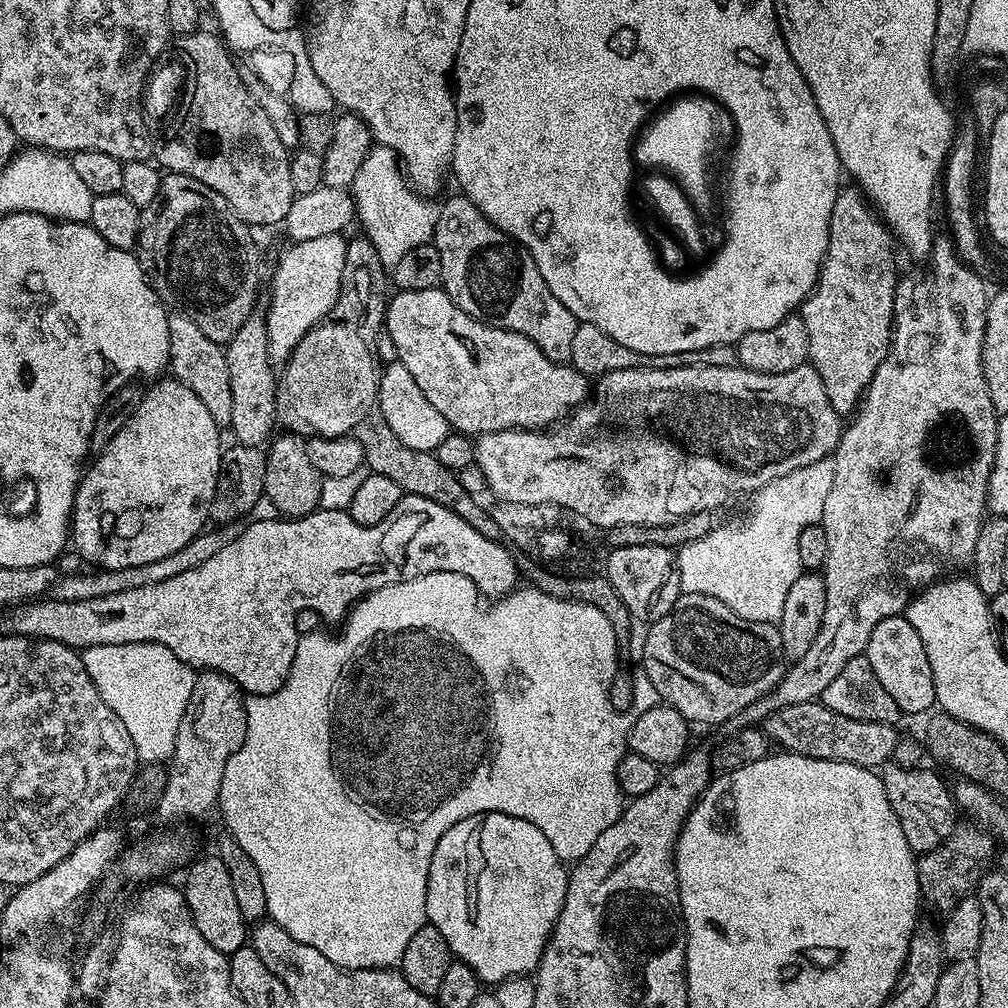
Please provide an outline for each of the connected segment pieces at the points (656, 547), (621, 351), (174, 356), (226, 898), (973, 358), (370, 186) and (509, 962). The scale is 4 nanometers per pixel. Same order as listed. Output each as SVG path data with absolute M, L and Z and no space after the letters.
M624 544L616 548L608 556L608 572L606 578L610 586L614 586L614 594L622 598L622 606L632 615L633 621L642 622L641 625L653 624L662 618L672 607L677 598L682 595L680 590L680 565L675 551L671 552L664 544Z
M577 323L574 330L574 339L572 349L570 350L570 363L583 376L589 378L599 378L610 374L614 370L630 370L631 368L657 368L658 370L670 370L671 368L695 368L697 366L705 368L706 366L722 366L723 368L735 368L738 361L736 359L735 344L715 344L706 346L702 350L693 352L679 352L678 354L666 354L665 356L650 356L646 358L626 346L622 342L610 338L610 334L605 334L603 330L598 330L598 326L593 324Z
M183 314L169 315L168 325L170 326L170 354L168 362L170 372L175 379L182 381L198 399L202 406L210 413L210 418L218 426L231 425L234 411L234 394L230 392L230 370L224 357L225 349L216 344L194 322Z
M208 854L201 860L193 859L187 865L184 874L184 901L194 918L194 926L198 926L198 934L202 934L202 938L206 938L206 942L210 942L210 946L214 946L214 950L218 950L224 956L234 955L237 950L245 947L250 936L250 928L238 910L238 901L230 883L226 862L222 862L215 854Z
M933 239L930 261L932 269L928 276L908 276L896 285L894 298L894 314L892 315L892 341L886 358L882 358L882 366L874 370L874 378L870 378L868 389L860 398L860 403L851 417L852 425L845 427L840 434L834 453L834 482L830 482L830 494L826 494L826 506L822 510L820 523L826 530L826 550L828 557L822 569L826 582L826 615L822 618L822 630L818 630L818 638L806 654L795 657L796 664L785 671L784 676L773 686L765 696L750 702L738 714L729 718L726 725L729 733L740 732L743 728L759 725L774 710L782 710L782 706L794 706L798 702L819 700L820 695L834 682L835 676L850 662L850 658L865 655L870 634L874 634L874 626L882 622L882 618L901 615L907 609L909 600L929 584L956 574L959 568L967 569L972 562L974 545L978 542L978 530L984 525L988 506L988 483L994 466L994 454L998 446L998 413L990 398L990 390L986 386L984 367L982 366L982 346L986 330L986 310L990 299L985 281L978 273L972 271L957 255L951 239Z
M373 143L366 158L362 158L362 166L358 166L358 174L354 174L350 195L356 205L358 224L360 220L364 227L363 235L374 246L386 269L391 270L398 262L402 262L406 250L414 250L431 241L440 204L410 187L394 150Z
M486 812L474 814L470 818L462 818L462 822L450 826L450 830L446 830L446 834L442 834L442 838L438 838L438 846L434 846L434 858L430 862L428 893L426 894L428 923L436 927L438 934L442 934L442 938L446 938L453 957L461 960L463 964L468 964L470 970L474 970L476 977L485 985L495 986L501 984L503 980L535 973L536 969L540 967L544 947L548 944L548 937L552 935L556 919L564 905L569 875L570 872L565 861L560 860L558 854L554 854L554 846L550 846L546 834L542 834L542 830L538 830L538 826L534 826L522 818L514 818L510 814L502 814L501 812Z

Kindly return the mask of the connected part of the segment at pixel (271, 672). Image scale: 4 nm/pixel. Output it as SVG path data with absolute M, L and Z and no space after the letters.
M405 494L398 502L398 506L394 506L394 510L390 510L388 517L374 526L362 526L358 522L354 522L354 518L347 510L320 508L308 516L254 521L245 527L229 544L224 544L217 552L210 553L201 564L196 564L193 568L184 568L181 572L176 572L173 576L166 577L165 580L154 581L153 584L152 581L146 582L142 586L138 586L138 590L122 590L118 594L106 594L105 596L90 598L89 600L36 598L31 602L25 602L13 607L9 611L12 613L8 616L7 631L14 636L53 640L77 650L83 650L90 646L102 646L103 644L161 644L172 650L182 662L195 670L221 672L223 676L229 676L233 682L240 685L241 693L248 696L269 696L281 688L290 674L290 666L296 653L296 642L298 639L295 630L295 615L299 611L306 610L307 608L320 610L323 609L323 604L336 604L337 614L340 615L340 618L344 618L347 617L356 601L364 599L368 593L378 590L387 584L396 584L400 580L409 580L415 576L430 574L431 572L457 572L462 574L466 578L470 578L470 582L474 582L474 586L480 591L481 597L484 598L488 598L488 596L503 598L513 591L518 584L518 581L516 581L516 576L518 577L517 557L515 555L512 557L500 545L501 541L499 539L478 534L478 530L474 530L474 526L470 526L470 522L458 518L458 514L454 514L450 508L438 506L438 502L430 502L426 498L418 498L417 496Z

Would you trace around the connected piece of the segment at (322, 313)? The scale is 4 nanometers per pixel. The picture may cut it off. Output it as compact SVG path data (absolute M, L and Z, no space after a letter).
M339 232L310 242L295 242L280 256L272 276L272 301L264 316L268 353L273 365L283 365L295 347L316 324L325 319L339 296L342 272L346 265L348 240Z

